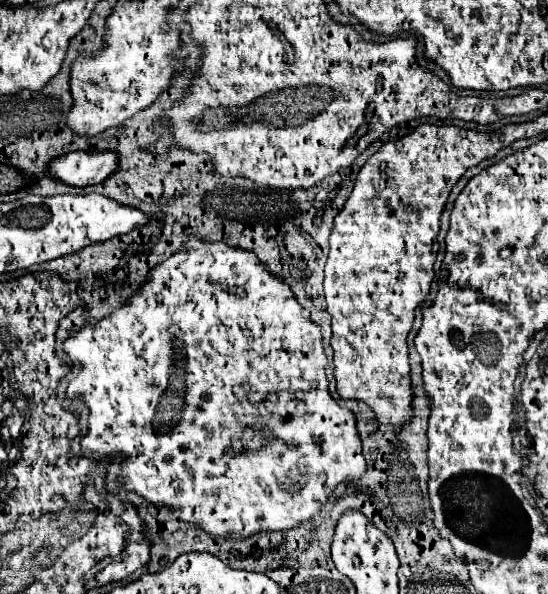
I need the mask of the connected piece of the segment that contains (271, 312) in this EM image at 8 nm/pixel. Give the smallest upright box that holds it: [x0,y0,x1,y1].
[64,236,366,538]

